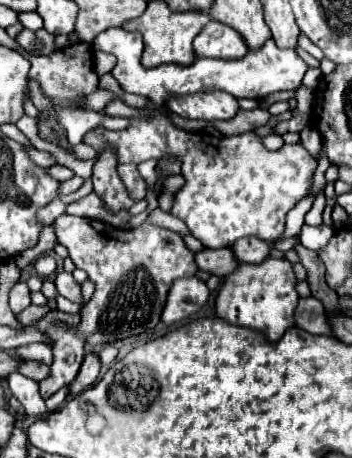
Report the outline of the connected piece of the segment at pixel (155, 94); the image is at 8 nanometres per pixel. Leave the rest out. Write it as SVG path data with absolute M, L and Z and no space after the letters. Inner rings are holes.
M114 27L102 31L94 43L94 49L106 51L116 55L118 63L111 74L120 87L128 93L138 93L148 97L156 105L164 105L164 99L168 93L196 93L196 91L210 91L210 89L222 89L234 97L252 97L252 99L262 99L270 93L284 91L284 89L298 89L302 83L302 77L308 69L304 61L298 57L296 51L290 49L278 49L274 39L268 39L258 51L252 49L246 53L246 57L236 59L236 61L222 61L222 59L208 59L208 57L198 57L192 65L182 67L182 65L160 65L154 69L142 67L141 50L144 48L142 35L139 32L130 32Z

